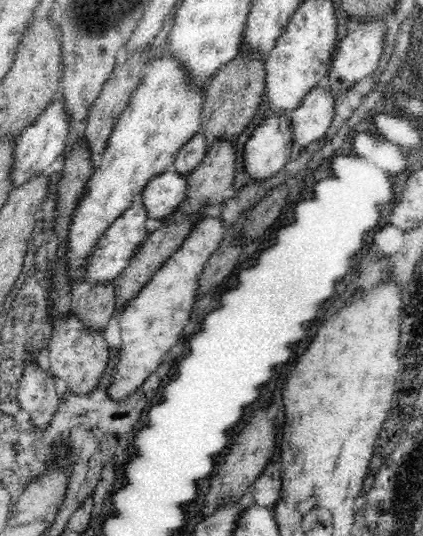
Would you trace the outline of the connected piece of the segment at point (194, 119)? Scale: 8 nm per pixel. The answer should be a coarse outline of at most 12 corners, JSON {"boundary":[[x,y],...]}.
{"boundary":[[165,55],[107,138],[71,217],[66,264],[201,132],[206,91]]}

